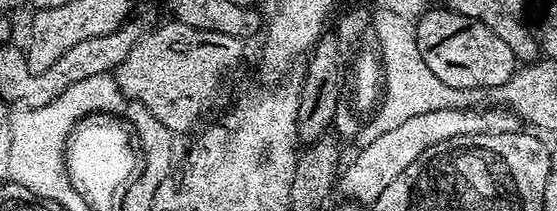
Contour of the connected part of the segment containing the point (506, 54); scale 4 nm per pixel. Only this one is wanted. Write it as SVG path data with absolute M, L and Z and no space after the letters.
M428 16L419 19L415 27L416 43L422 60L426 60L426 68L430 68L430 72L434 72L434 76L442 80L442 84L450 84L450 88L471 92L479 86L499 88L512 79L518 60L510 52L510 48L506 48L506 44L498 40L494 32L490 32L490 28L479 24L468 24L472 26L464 26L461 30L456 30L453 34L444 34L437 42L432 42L430 19Z

